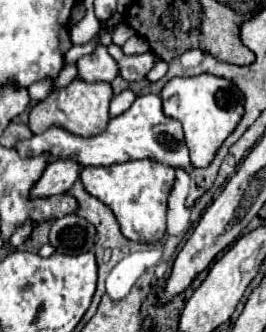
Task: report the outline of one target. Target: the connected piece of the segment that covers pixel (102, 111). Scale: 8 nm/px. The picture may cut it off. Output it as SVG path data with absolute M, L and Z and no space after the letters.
M81 79L71 81L63 89L55 89L45 101L39 101L29 113L29 129L33 133L43 133L49 127L63 127L65 131L81 137L99 135L107 127L109 101L113 97L109 83L83 83Z

